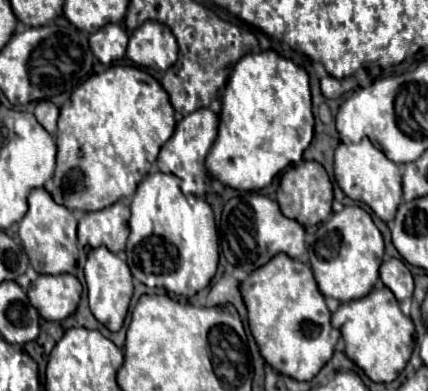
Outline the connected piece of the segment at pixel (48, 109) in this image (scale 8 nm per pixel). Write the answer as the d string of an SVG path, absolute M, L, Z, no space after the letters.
M42 100L36 104L36 110L34 110L34 116L36 120L50 132L54 134L56 132L56 122L58 122L58 108L48 102L48 100Z

